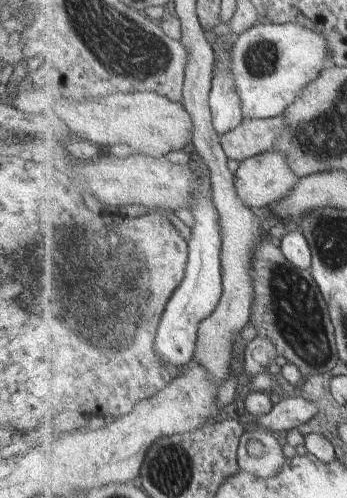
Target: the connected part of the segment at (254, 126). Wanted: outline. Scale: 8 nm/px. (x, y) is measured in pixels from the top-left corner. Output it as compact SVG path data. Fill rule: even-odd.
M285 115L266 119L247 117L237 128L219 135L218 141L225 156L241 163L257 153L271 151L287 125Z

